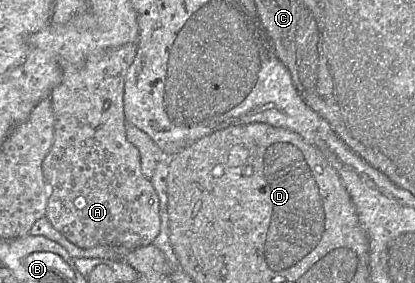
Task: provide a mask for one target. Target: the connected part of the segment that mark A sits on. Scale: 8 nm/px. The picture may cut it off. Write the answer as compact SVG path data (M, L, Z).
M129 43L107 50L88 59L85 64L75 71L64 71L62 82L50 94L54 112L54 141L51 149L42 162L42 173L49 187L49 199L46 208L46 217L59 233L74 245L89 249L96 246L125 246L130 249L151 244L160 228L159 200L149 181L141 172L139 152L135 146L128 142L125 132L124 116L124 84L129 67L136 56L136 44Z

